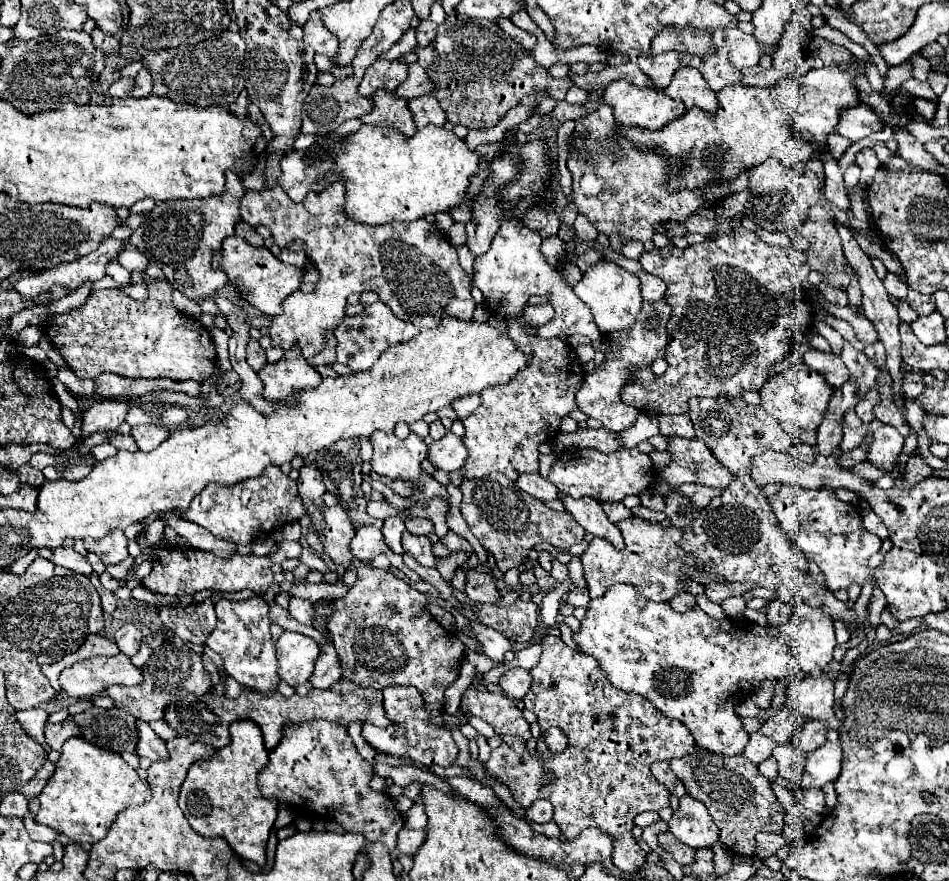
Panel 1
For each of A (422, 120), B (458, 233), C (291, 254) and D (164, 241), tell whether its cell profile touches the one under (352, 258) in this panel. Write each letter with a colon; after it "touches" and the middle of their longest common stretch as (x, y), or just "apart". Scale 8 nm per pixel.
A: apart
B: touches (449, 241)
C: touches (301, 246)
D: touches (239, 205)

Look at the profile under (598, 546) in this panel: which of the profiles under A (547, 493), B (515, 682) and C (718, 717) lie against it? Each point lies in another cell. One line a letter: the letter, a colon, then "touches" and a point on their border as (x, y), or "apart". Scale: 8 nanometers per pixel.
A: apart
B: apart
C: touches (634, 587)

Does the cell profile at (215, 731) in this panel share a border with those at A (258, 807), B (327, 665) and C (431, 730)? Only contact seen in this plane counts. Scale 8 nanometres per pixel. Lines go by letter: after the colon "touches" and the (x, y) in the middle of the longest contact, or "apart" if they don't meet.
A: touches (250, 721)
B: touches (329, 687)
C: touches (385, 714)

